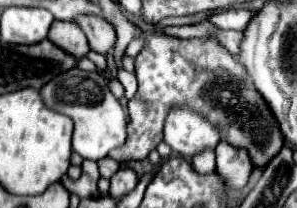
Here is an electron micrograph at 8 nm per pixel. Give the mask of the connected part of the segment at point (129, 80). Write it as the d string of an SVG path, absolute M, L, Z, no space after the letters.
M119 69L119 71L117 71L117 79L119 79L119 81L123 83L123 87L125 87L125 97L127 97L127 99L135 97L135 89L137 89L137 79L135 79L135 75L129 73L129 71L125 71L125 69Z

